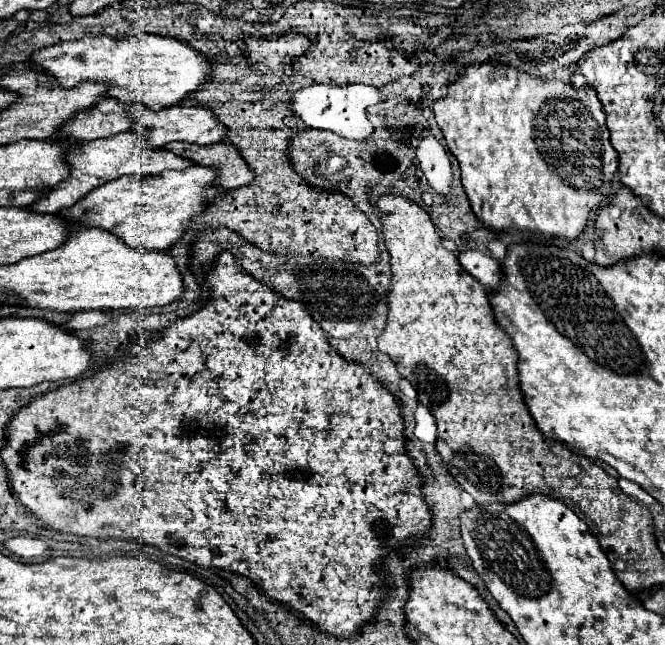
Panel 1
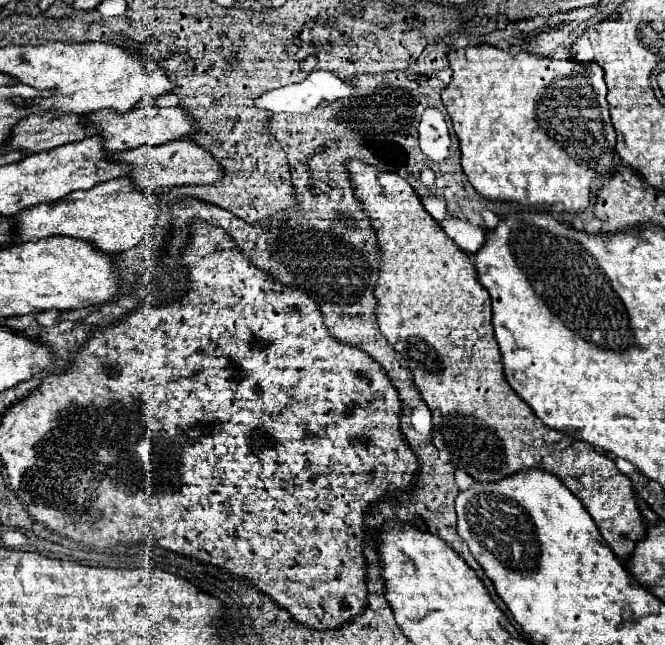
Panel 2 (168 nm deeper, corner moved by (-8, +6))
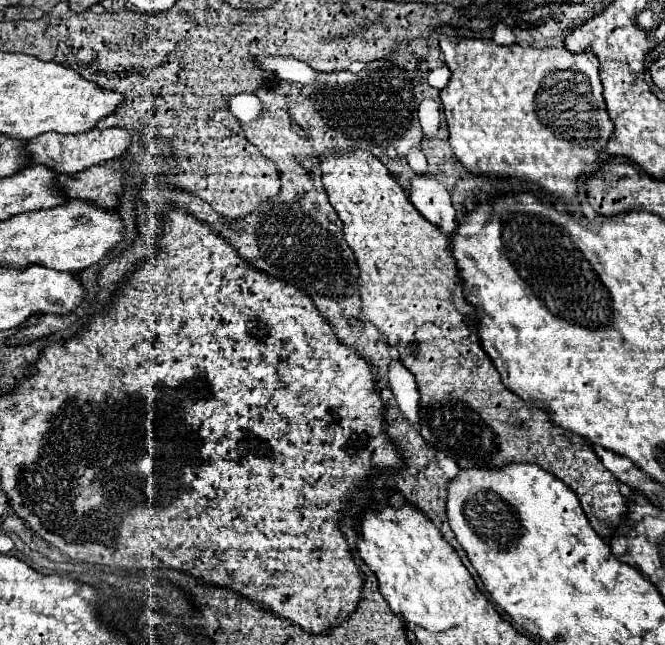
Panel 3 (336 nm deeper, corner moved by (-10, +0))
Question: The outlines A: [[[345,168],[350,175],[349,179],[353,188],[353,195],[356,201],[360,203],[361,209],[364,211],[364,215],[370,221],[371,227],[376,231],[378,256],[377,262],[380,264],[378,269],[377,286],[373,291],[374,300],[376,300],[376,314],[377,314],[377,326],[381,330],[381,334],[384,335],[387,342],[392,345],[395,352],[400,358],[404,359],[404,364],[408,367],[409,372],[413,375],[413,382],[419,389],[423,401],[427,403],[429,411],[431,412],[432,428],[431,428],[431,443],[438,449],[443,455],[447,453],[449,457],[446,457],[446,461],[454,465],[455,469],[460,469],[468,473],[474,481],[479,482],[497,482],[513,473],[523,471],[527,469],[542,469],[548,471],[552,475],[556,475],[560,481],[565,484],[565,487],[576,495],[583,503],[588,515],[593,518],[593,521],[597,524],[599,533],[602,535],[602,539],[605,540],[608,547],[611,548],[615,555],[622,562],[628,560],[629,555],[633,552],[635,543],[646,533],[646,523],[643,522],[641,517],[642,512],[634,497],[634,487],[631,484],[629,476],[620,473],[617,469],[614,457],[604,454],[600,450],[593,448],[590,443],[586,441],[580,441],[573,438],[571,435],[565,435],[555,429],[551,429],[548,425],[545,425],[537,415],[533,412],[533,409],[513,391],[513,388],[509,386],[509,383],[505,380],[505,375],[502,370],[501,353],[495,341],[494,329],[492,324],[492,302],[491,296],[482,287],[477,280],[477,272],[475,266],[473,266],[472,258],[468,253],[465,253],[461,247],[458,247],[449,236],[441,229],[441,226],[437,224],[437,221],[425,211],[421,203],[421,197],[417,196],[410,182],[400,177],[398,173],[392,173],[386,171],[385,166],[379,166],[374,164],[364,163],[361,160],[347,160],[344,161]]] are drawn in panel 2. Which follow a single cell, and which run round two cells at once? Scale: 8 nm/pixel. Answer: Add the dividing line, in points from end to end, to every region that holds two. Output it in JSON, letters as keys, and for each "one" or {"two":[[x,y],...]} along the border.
{"A":"one"}

